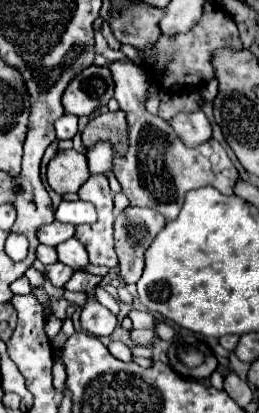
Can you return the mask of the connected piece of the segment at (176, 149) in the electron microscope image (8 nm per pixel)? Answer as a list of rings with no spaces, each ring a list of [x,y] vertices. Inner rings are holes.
[[[127,60],[109,64],[109,70],[115,78],[115,98],[119,102],[119,108],[127,116],[127,136],[129,136],[127,152],[113,154],[113,174],[119,180],[123,194],[129,198],[129,204],[153,208],[161,212],[167,220],[175,220],[175,216],[183,206],[185,194],[193,188],[213,186],[221,194],[233,194],[233,184],[239,172],[231,162],[231,158],[227,156],[227,150],[215,138],[209,138],[207,142],[191,148],[175,134],[173,126],[167,120],[147,112],[145,108],[147,70],[143,66],[135,66],[131,60]]]

